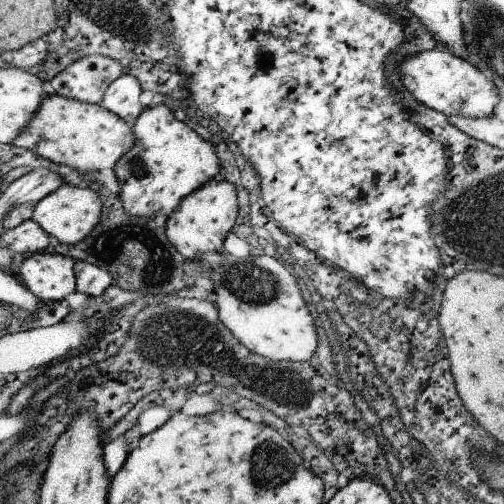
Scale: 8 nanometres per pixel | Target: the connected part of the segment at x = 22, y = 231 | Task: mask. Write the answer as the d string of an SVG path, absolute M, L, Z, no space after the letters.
M31 218L1 234L1 246L5 246L15 258L19 254L37 254L39 250L45 250L49 242L49 234L45 234L45 230Z

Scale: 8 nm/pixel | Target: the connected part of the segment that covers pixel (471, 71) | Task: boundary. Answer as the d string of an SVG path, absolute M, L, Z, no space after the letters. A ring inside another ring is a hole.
M435 48L429 52L419 52L405 58L399 66L395 76L403 82L403 88L413 94L413 98L441 114L449 116L465 116L465 118L489 118L491 110L497 106L501 94L497 92L491 78L487 78L481 70L473 68L463 58L445 52L443 48Z

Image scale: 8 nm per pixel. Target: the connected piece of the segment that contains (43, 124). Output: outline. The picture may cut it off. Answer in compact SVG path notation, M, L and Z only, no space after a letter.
M47 94L29 126L11 142L11 146L27 148L41 158L51 160L53 168L63 164L75 168L79 174L87 174L113 170L119 158L123 158L135 146L135 136L131 124L99 104L85 104L59 94Z

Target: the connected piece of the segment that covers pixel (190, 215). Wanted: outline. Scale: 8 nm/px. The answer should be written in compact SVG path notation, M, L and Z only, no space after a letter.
M213 178L211 182L207 182L205 186L201 186L197 192L189 194L179 208L167 218L165 222L165 234L167 240L173 244L173 248L189 258L189 260L197 260L195 252L217 252L217 248L223 242L223 236L231 230L235 218L237 218L237 196L233 192L235 188L231 186L231 182Z

